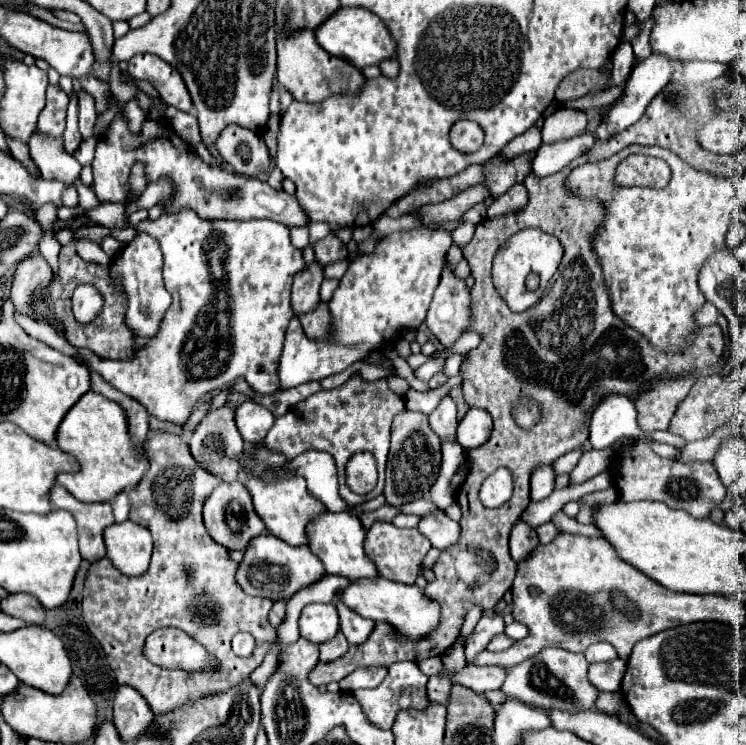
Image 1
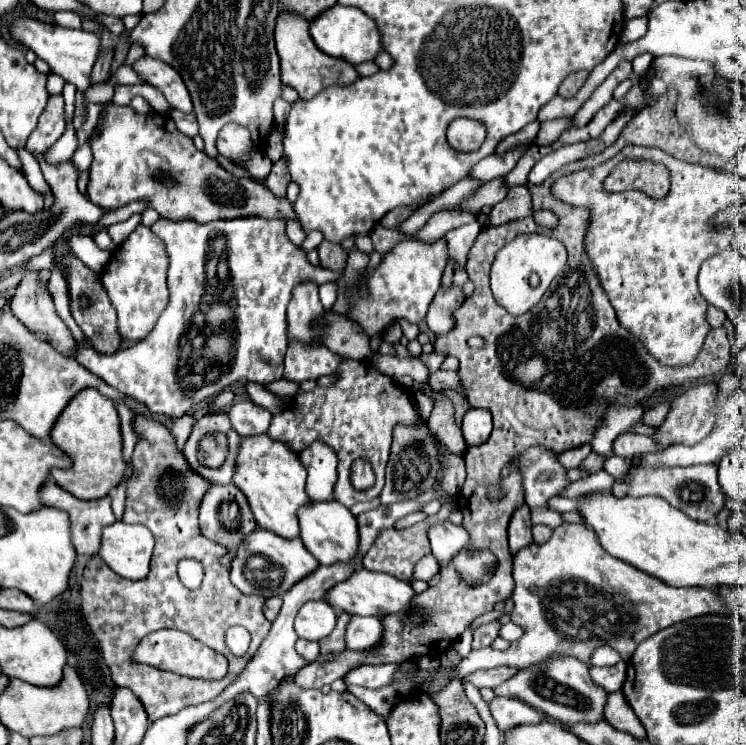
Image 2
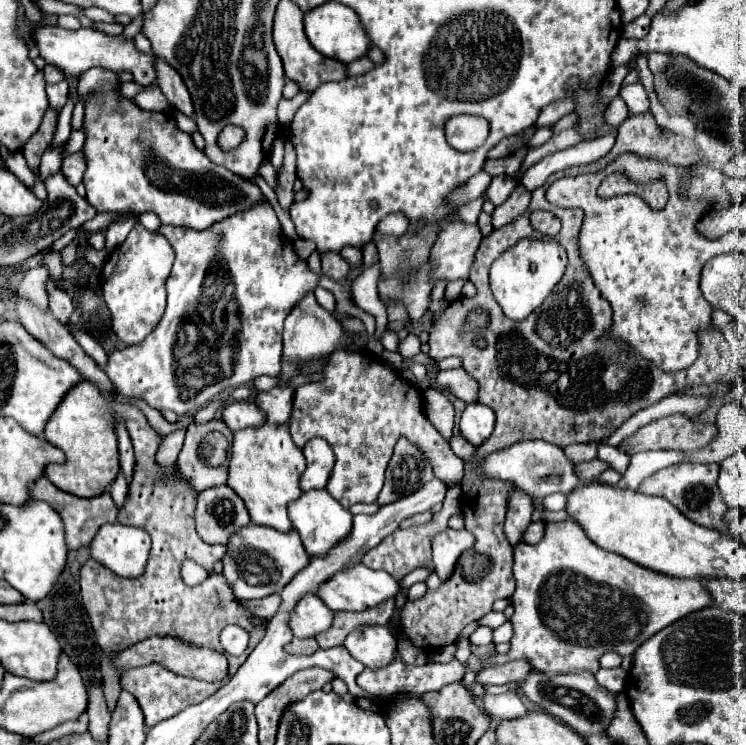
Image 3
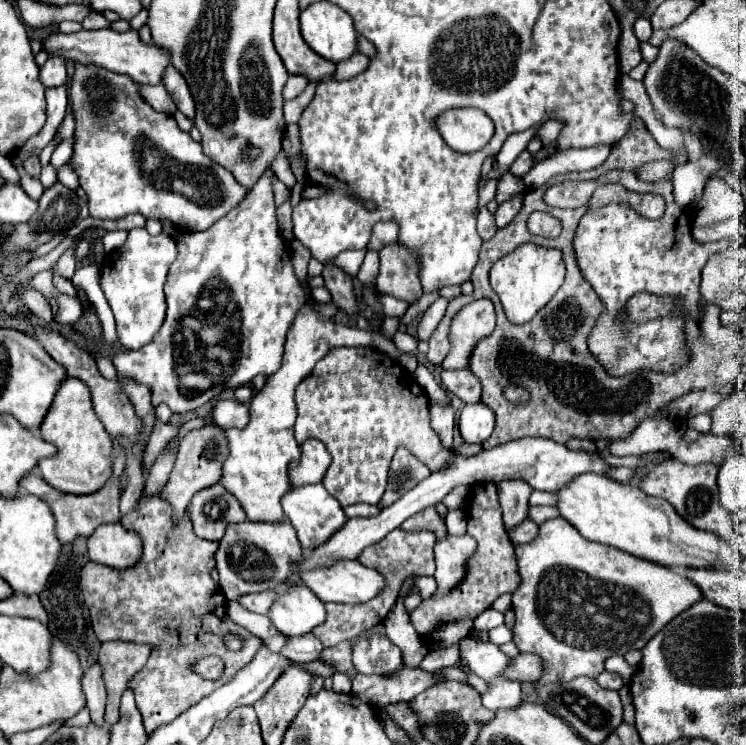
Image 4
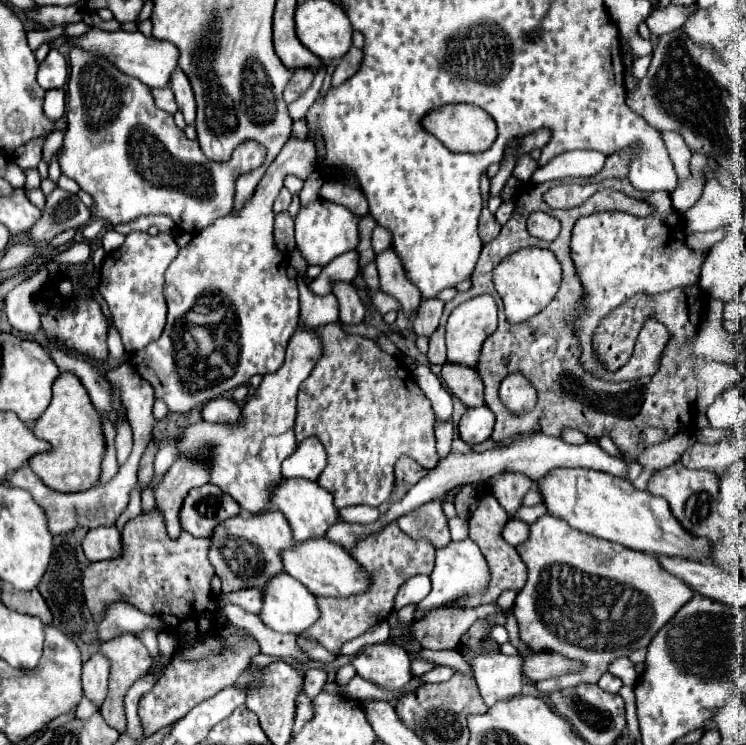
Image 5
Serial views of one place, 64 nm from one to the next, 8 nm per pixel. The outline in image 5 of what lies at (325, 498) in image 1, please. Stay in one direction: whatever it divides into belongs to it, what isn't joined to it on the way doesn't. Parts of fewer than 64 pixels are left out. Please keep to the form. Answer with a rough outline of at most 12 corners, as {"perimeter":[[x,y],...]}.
{"perimeter":[[316,438],[302,440],[284,460],[284,478],[318,480],[326,450]]}

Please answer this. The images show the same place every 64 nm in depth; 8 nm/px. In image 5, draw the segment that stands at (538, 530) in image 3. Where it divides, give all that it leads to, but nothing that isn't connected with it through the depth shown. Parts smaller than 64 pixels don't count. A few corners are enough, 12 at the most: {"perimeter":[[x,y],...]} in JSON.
{"perimeter":[[508,520],[504,540],[512,546],[522,544],[530,526],[522,520]]}

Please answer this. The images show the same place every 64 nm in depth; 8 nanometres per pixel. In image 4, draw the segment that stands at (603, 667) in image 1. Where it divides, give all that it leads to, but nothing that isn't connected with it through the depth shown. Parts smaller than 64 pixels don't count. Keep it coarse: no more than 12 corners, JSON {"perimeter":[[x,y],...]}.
{"perimeter":[[604,670],[596,680],[606,690],[624,686],[620,674]]}

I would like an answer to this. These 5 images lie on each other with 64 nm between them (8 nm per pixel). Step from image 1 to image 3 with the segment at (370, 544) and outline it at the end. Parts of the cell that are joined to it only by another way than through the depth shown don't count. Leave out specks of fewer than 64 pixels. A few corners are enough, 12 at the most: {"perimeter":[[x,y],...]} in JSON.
{"perimeter":[[460,486],[448,490],[430,522],[394,530],[362,564],[402,580],[432,568],[432,536],[460,512]]}

